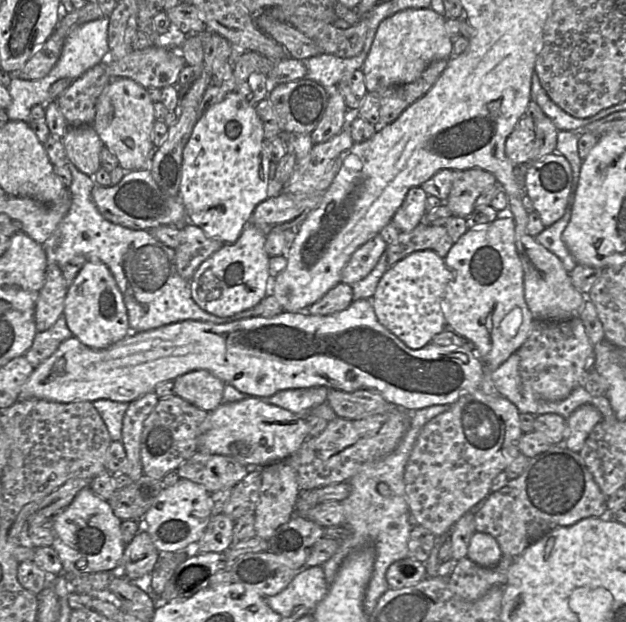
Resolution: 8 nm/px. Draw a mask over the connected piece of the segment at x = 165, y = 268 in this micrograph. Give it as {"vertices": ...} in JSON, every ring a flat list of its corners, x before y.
{"vertices":[[67,161,67,166,72,174,72,183,68,188,71,206,52,235,41,244,46,252,47,264,56,264,63,269,76,255,105,264,123,296,131,333,185,320,225,324,253,316,251,309,228,317,218,317,201,309,191,296,190,282,177,272,175,249,158,241,150,230,134,230,105,219,92,199,92,190,96,185,93,177,79,171,70,161]]}

